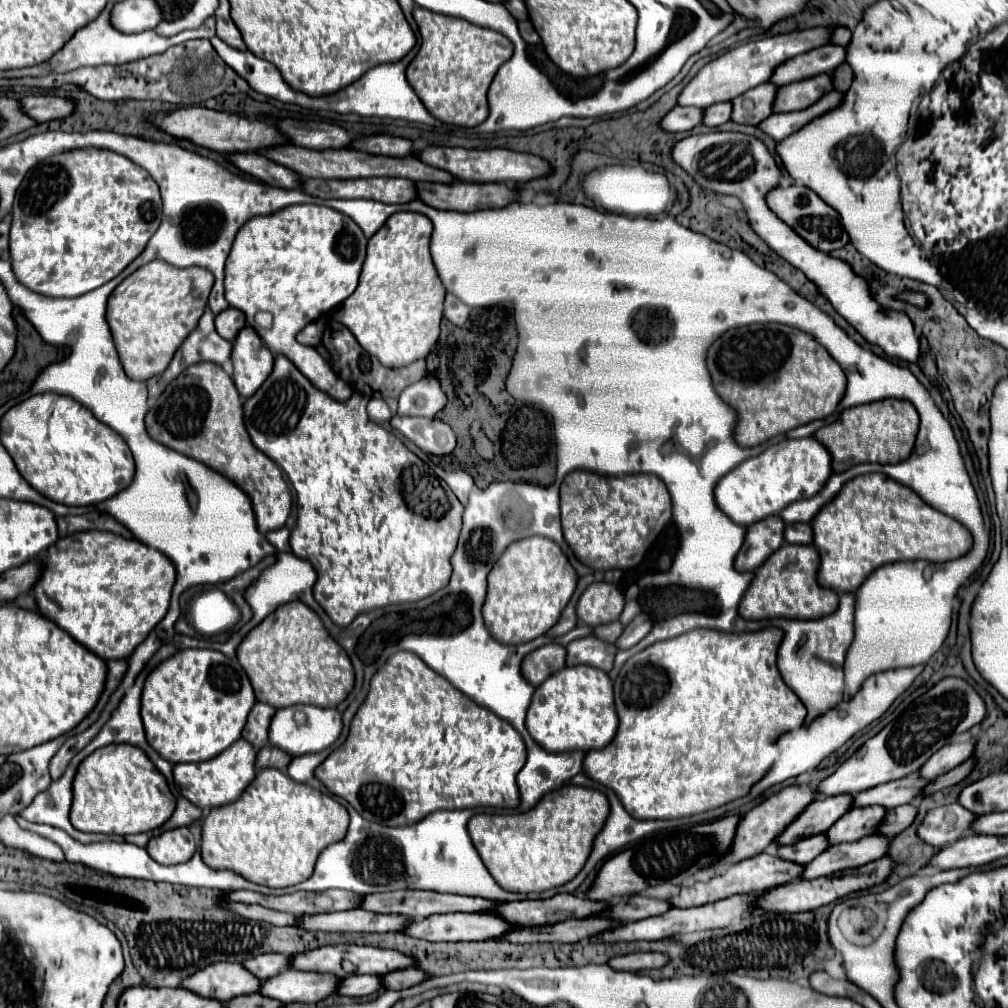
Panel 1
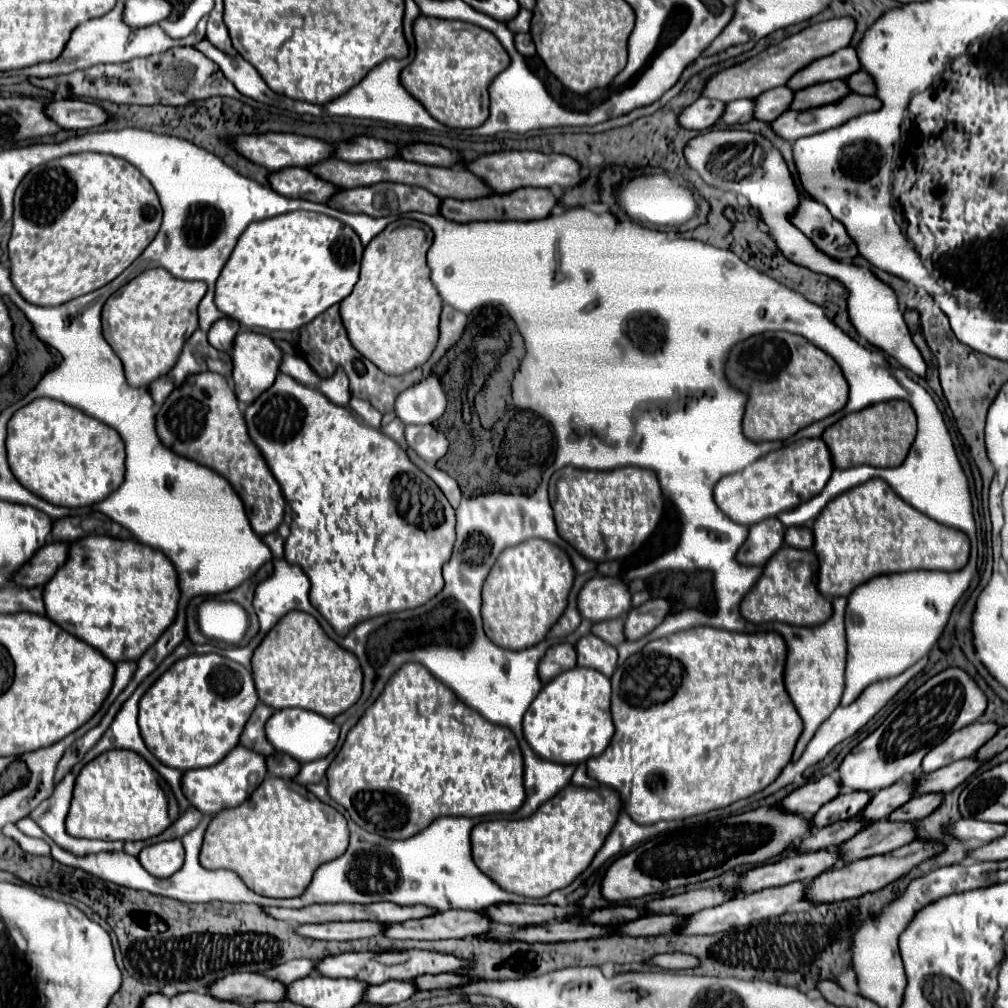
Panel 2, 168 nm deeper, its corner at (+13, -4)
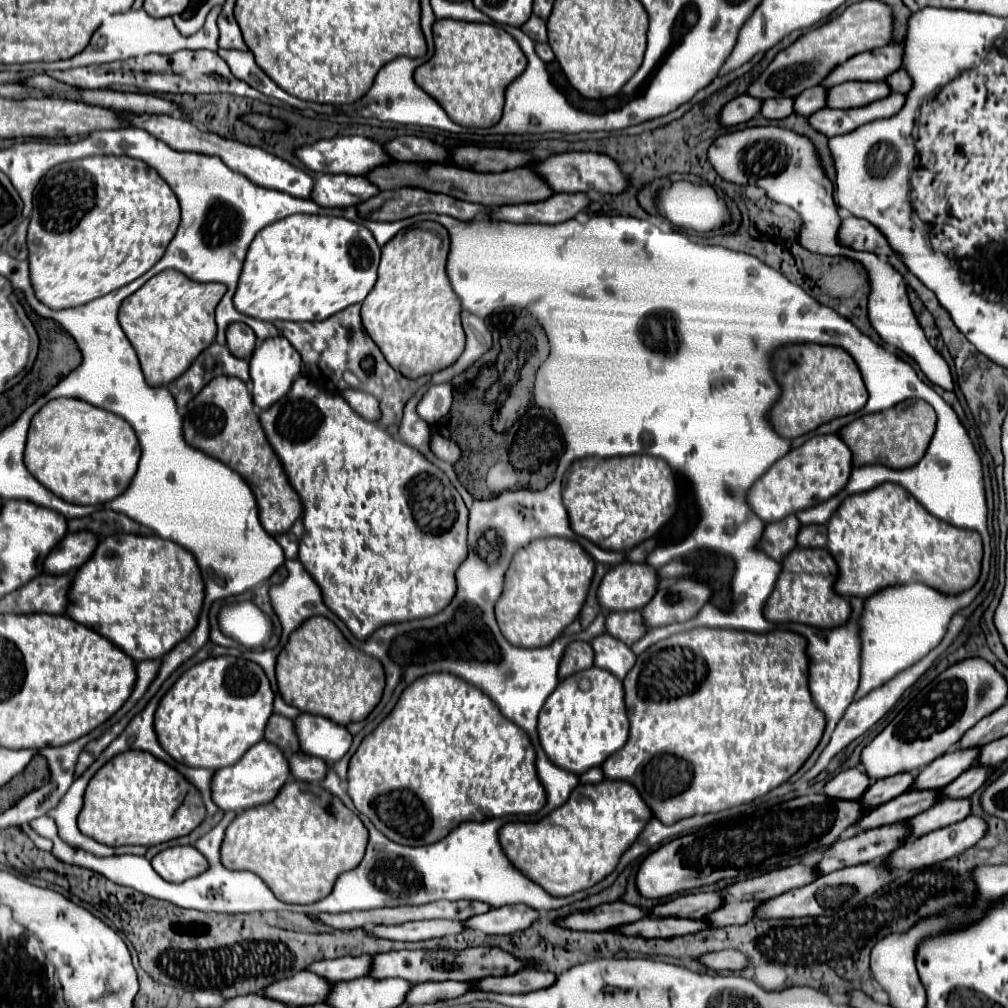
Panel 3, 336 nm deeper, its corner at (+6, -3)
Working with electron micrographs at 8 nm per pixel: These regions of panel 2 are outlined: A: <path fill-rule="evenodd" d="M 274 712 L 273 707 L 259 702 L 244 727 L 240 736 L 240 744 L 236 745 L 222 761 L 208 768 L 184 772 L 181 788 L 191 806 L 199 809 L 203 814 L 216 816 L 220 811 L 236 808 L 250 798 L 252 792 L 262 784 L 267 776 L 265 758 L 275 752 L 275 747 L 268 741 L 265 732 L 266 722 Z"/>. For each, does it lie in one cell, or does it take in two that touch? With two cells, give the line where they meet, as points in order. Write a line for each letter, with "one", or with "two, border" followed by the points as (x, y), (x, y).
A: two, border (239, 744), (259, 751), (265, 757)

